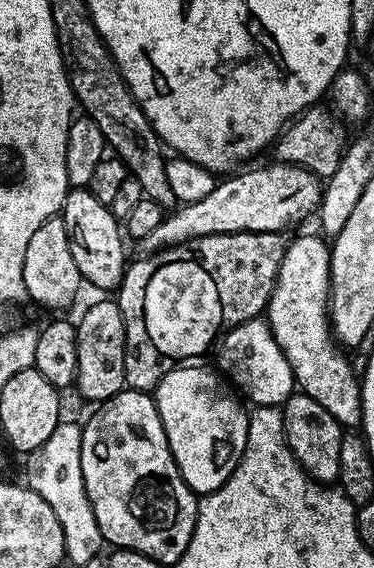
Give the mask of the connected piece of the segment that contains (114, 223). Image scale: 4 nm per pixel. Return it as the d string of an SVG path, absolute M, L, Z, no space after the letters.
M74 189L67 194L60 212L60 218L64 221L68 233L68 245L72 249L72 257L76 261L76 269L80 269L83 280L94 287L99 287L102 293L113 292L122 283L122 274L126 272L128 258L126 259L126 247L122 244L124 231L120 226L120 220L110 212L109 206L96 197L88 189Z

